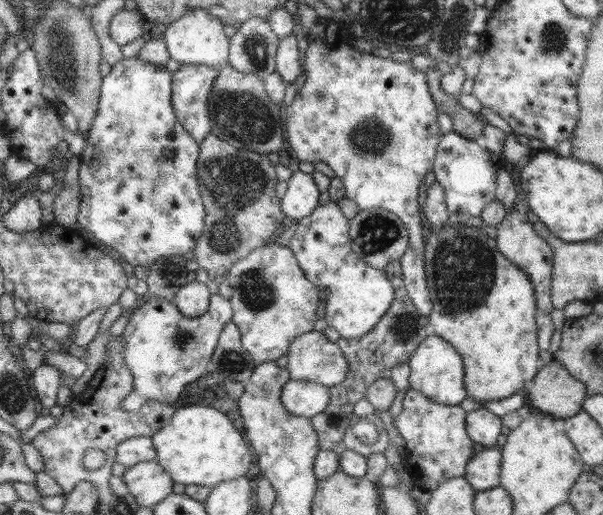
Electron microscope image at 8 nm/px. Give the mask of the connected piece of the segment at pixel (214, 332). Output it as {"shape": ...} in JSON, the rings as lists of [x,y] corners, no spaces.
{"shape":[[[212,294],[208,311],[203,316],[184,316],[177,307],[162,298],[144,303],[128,321],[124,332],[124,361],[135,377],[134,391],[121,402],[128,412],[136,412],[146,401],[174,402],[186,385],[207,374],[206,366],[218,344],[225,324],[233,320],[228,299]]]}

